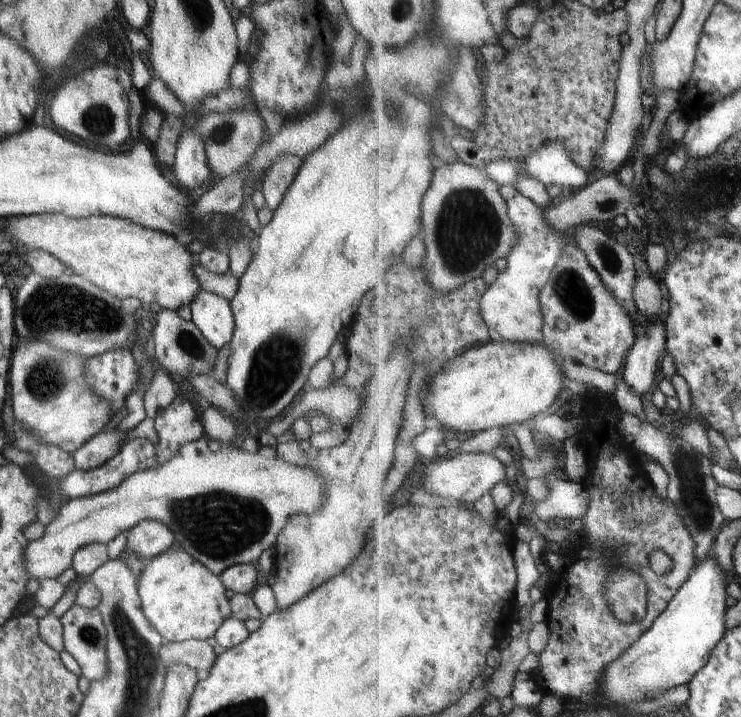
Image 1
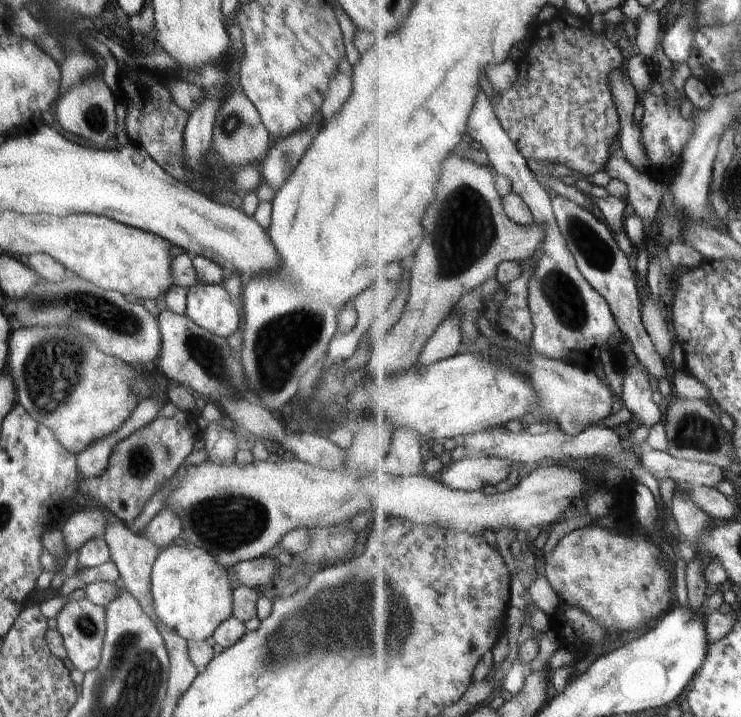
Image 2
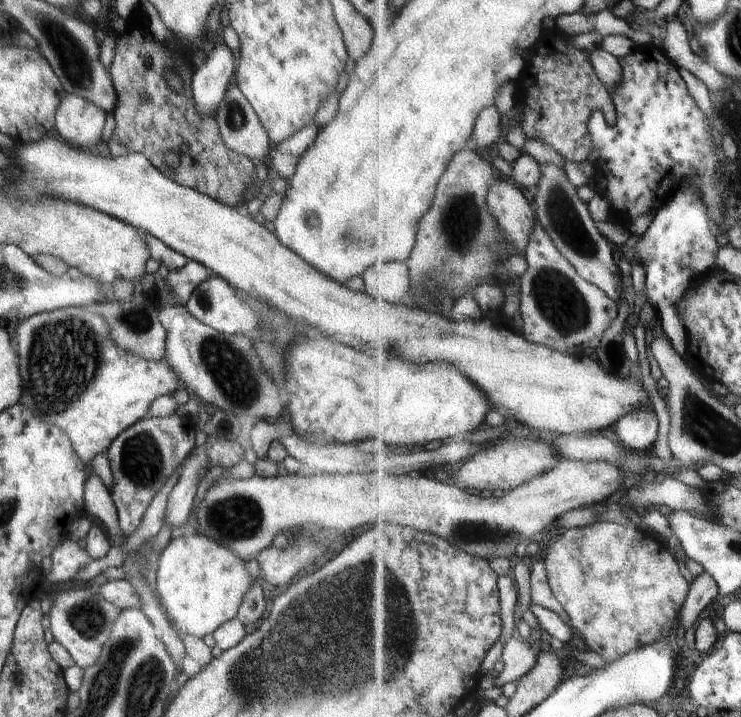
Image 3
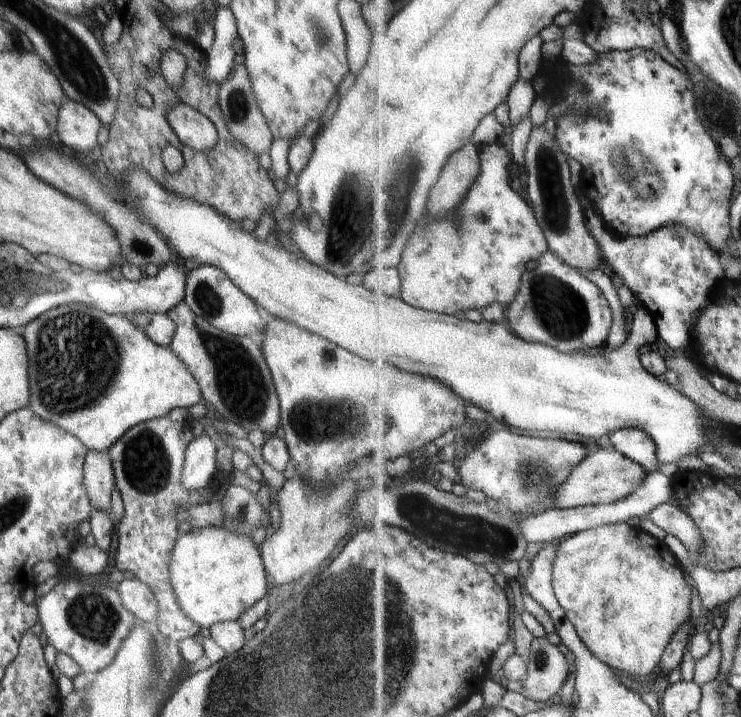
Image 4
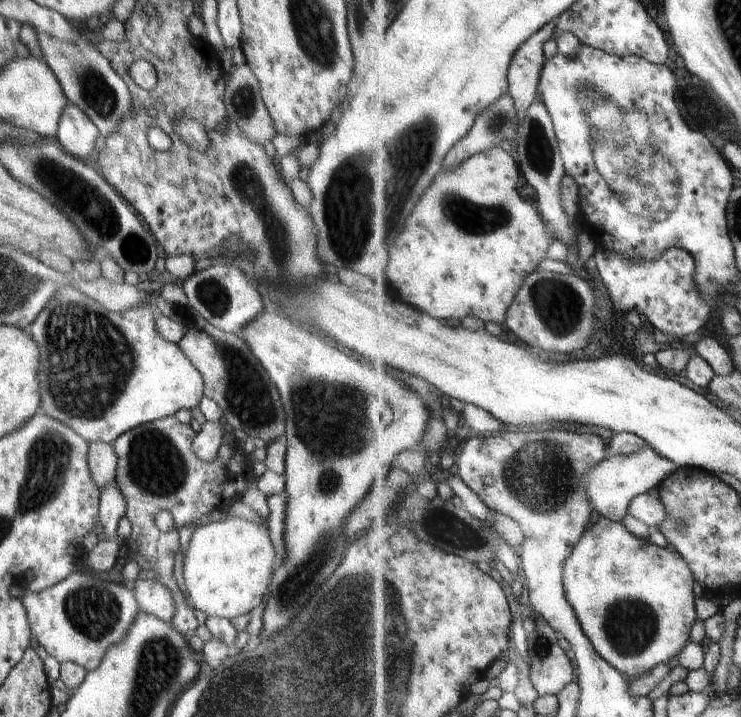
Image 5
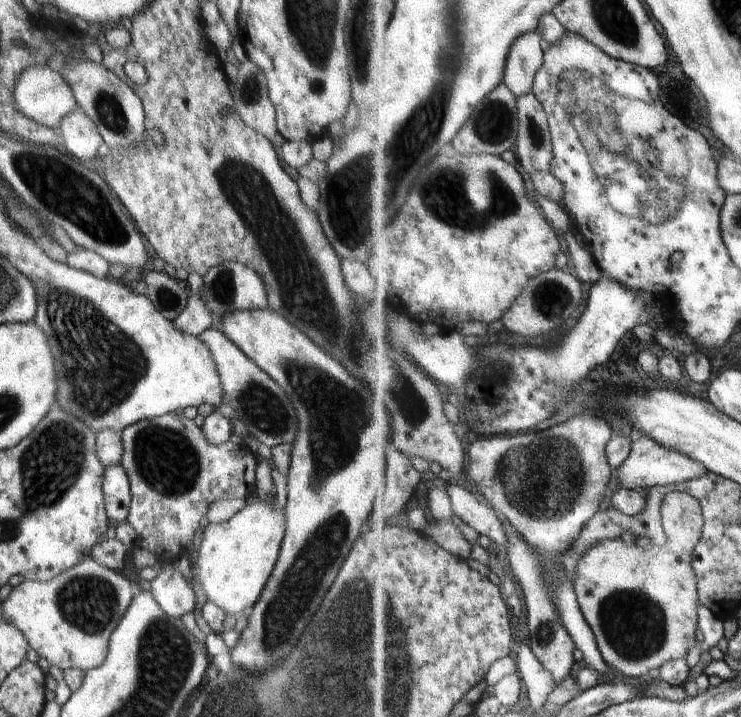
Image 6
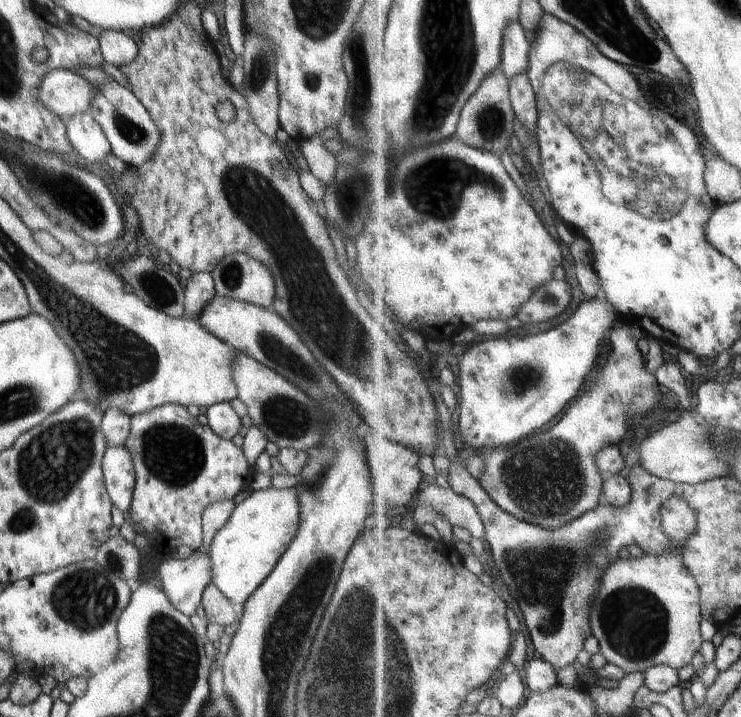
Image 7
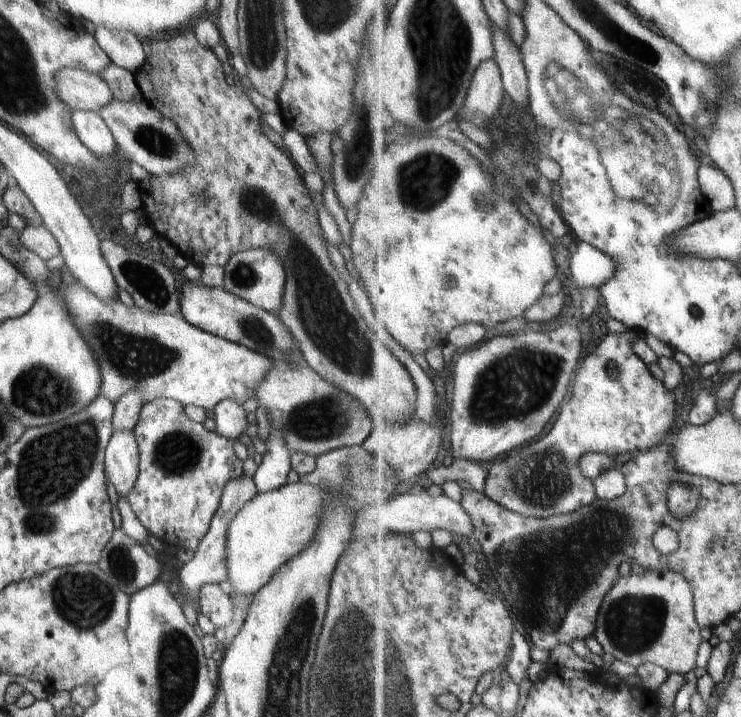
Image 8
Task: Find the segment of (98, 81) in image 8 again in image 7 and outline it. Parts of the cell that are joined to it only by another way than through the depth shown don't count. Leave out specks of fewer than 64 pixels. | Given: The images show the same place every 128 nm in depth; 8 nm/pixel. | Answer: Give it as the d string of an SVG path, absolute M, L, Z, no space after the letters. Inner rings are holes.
M54 69L44 74L38 88L38 100L61 119L89 113L94 98L94 85L70 69Z

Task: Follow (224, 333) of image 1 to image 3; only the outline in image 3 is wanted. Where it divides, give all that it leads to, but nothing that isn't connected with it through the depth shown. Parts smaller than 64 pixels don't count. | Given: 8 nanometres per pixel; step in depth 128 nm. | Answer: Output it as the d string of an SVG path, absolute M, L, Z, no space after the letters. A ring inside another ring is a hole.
M208 276L208 280L197 285L185 307L188 308L188 312L194 318L197 318L206 326L215 328L218 332L246 335L260 324L260 317L256 316L254 310L241 298L222 277Z

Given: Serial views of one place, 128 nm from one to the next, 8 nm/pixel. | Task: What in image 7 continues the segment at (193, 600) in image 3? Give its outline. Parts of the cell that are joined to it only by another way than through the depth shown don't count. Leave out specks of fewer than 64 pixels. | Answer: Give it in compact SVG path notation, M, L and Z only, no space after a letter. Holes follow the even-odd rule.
M294 488L253 491L236 505L228 522L210 543L212 583L232 604L244 604L268 578L278 560L292 544L300 524L298 496Z

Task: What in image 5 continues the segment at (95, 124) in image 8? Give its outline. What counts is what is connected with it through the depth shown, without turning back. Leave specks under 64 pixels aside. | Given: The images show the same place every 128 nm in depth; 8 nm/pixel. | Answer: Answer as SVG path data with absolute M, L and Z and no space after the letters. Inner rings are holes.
M69 102L64 107L56 136L64 151L84 161L94 151L94 144L100 135L92 120L75 104Z

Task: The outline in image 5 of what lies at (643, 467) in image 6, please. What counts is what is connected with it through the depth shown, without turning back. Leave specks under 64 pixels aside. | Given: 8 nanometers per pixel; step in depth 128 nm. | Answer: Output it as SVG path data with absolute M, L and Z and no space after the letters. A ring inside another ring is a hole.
M651 445L628 456L611 454L602 464L596 464L596 468L592 468L592 474L588 476L588 498L592 500L597 516L610 518L625 526L624 521L631 512L632 500L640 494L658 491L659 487L677 475L681 468L680 464L668 460Z

